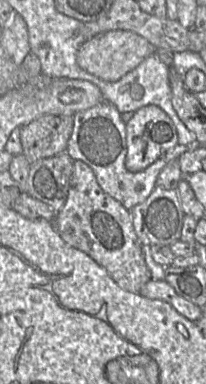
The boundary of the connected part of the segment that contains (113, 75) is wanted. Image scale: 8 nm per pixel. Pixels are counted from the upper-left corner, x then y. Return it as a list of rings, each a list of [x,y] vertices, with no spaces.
[[[113,30],[98,34],[84,42],[77,51],[76,62],[87,73],[106,81],[116,82],[136,68],[156,48],[140,35],[124,30]]]

